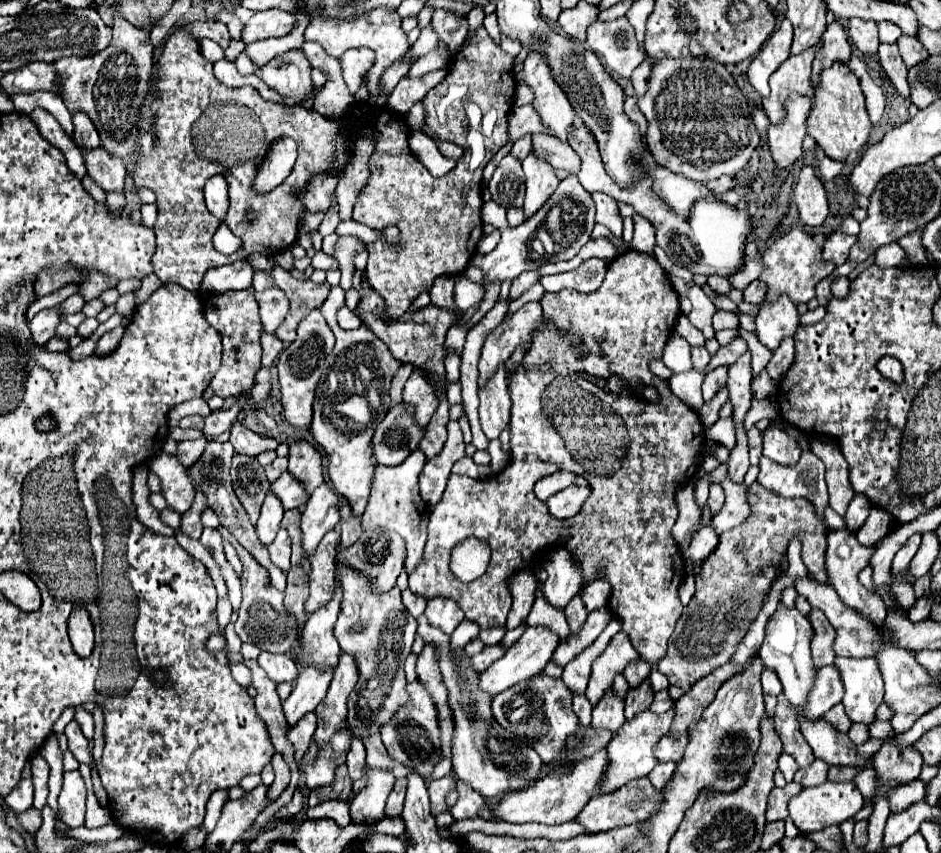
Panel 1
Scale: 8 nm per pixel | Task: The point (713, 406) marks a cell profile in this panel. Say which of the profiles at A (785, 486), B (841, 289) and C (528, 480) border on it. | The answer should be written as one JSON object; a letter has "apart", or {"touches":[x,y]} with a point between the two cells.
{"A":"apart","B":"apart","C":{"touches":[700,420]}}

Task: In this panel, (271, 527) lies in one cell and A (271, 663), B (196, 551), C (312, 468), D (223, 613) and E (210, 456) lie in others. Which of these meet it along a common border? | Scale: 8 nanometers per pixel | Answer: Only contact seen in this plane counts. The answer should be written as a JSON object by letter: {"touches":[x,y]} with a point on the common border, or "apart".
{"A":"apart","B":"apart","C":"apart","D":"apart","E":{"touches":[258,538]}}

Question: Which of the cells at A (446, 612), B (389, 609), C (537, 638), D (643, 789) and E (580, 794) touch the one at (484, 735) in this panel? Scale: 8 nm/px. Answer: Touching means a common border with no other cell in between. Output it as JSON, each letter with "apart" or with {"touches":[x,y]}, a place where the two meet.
{"A":{"touches":[435,626]},"B":{"touches":[417,625]},"C":{"touches":[482,687]},"D":"apart","E":{"touches":[521,788]}}

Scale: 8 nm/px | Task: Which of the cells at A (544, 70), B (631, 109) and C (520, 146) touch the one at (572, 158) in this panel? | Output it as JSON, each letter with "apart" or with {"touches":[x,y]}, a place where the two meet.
{"A":{"touches":[559,138]},"B":"apart","C":{"touches":[531,142]}}

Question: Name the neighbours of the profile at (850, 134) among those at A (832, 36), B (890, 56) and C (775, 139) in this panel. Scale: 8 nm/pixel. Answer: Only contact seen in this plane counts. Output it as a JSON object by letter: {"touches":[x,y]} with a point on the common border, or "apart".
{"A":{"touches":[826,67]},"B":"apart","C":{"touches":[808,113]}}

